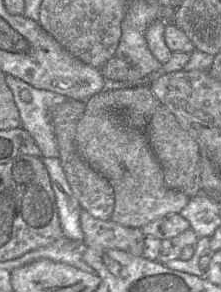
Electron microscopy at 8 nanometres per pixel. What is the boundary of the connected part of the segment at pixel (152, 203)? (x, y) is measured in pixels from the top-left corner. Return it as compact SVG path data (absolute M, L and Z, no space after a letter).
M149 84L102 91L88 99L77 124L78 153L113 187L115 205L110 220L125 227L142 228L167 215L180 213L190 199L190 196L166 185L163 169L149 144L146 125L159 106Z

